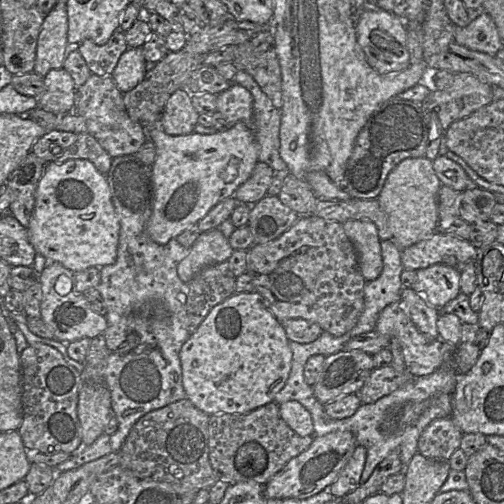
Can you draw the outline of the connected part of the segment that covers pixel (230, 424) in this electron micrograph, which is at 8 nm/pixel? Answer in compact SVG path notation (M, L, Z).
M274 401L246 414L211 415L208 422L209 461L218 478L226 483L266 484L292 458L304 452L314 436L296 434L280 415Z

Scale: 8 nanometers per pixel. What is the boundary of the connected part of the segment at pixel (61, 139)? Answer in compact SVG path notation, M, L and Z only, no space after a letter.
M56 129L49 130L32 146L31 152L47 163L63 163L73 159L86 159L94 164L96 169L106 175L112 163L112 157L102 148L98 141L89 133L64 132Z

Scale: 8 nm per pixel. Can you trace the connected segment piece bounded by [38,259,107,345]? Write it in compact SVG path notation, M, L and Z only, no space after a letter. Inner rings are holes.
M47 259L47 266L38 276L42 293L40 318L53 330L55 339L66 345L84 337L92 339L102 334L107 327L106 318L94 312L84 294L76 290L74 274L62 264ZM60 275L67 275L72 280L72 290L66 295L60 295L55 290L55 282Z

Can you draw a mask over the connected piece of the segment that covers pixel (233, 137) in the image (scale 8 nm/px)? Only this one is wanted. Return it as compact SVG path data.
M237 122L226 131L217 132L210 135L203 135L192 132L188 135L170 136L166 134L160 127L154 125L144 125L144 127L146 138L153 142L156 148L156 158L152 165L153 207L152 214L148 220L146 229L149 237L154 242L160 245L164 245L168 243L171 239L176 238L178 235L180 235L183 231L185 231L192 225L197 224L218 203L220 203L224 199L234 196L236 190L250 178L254 167L258 162L258 143L256 141L253 127L244 122Z

